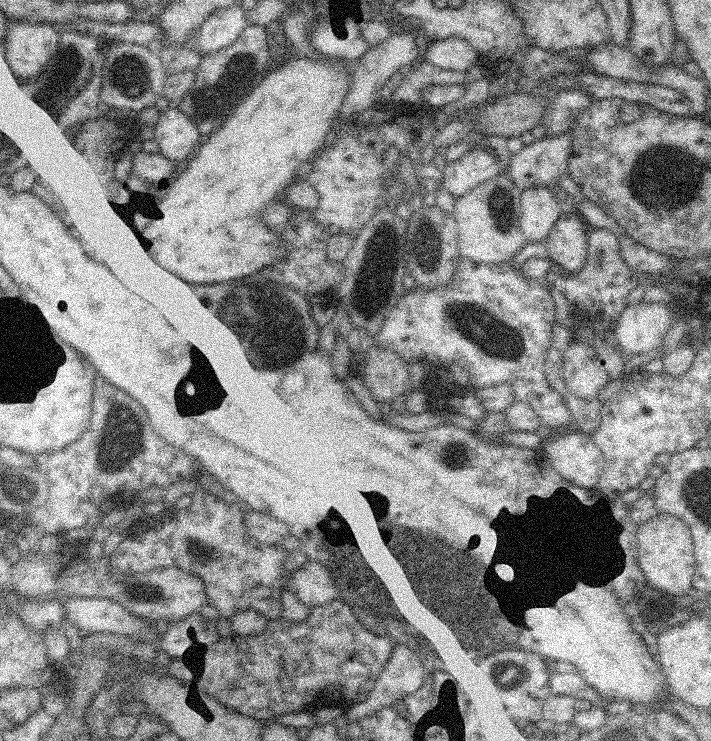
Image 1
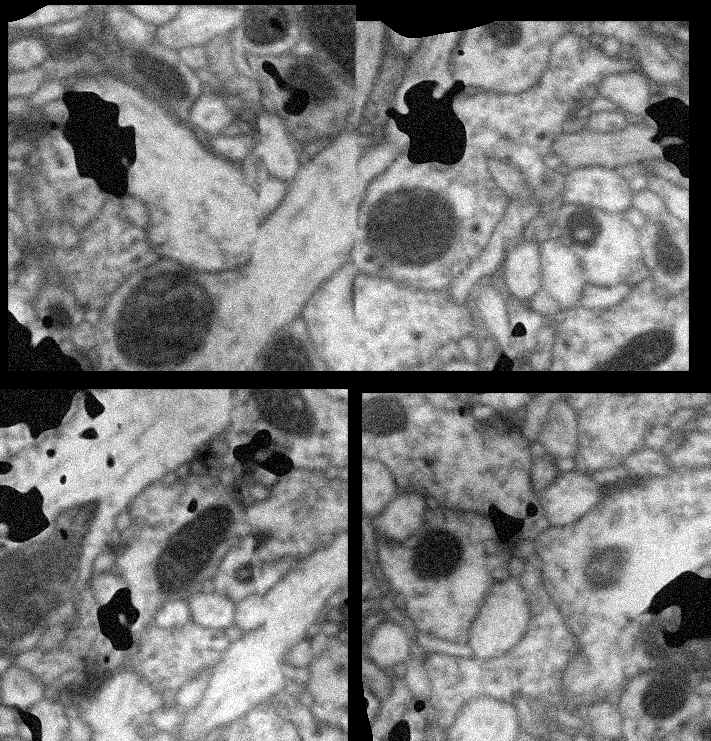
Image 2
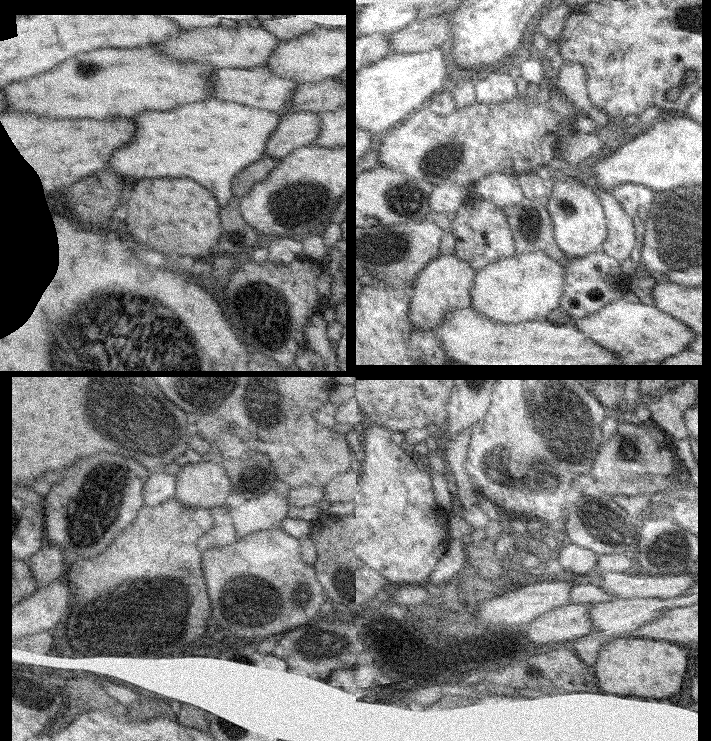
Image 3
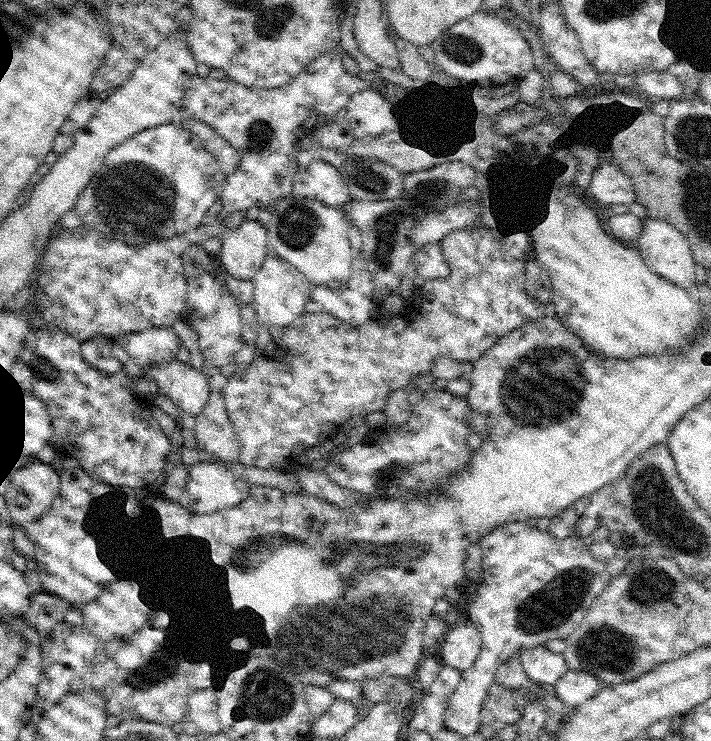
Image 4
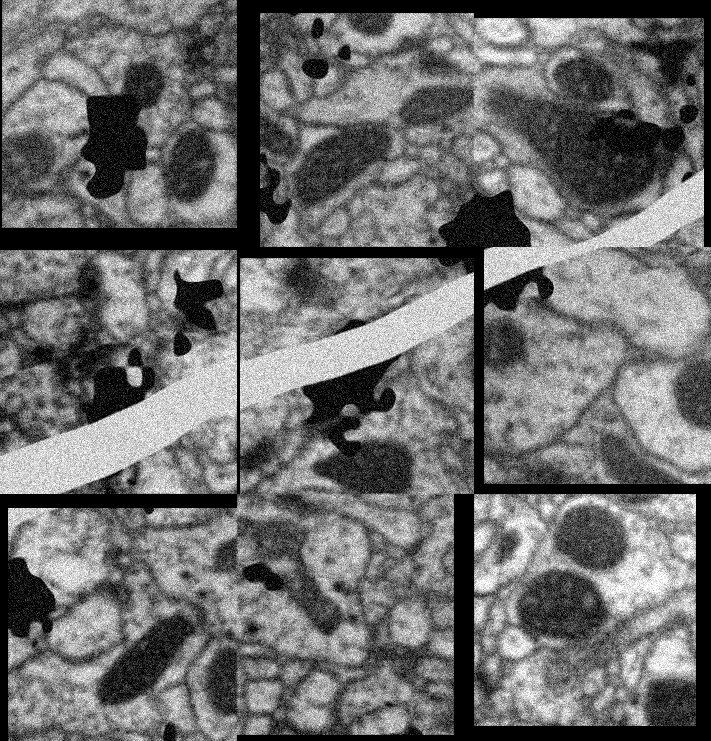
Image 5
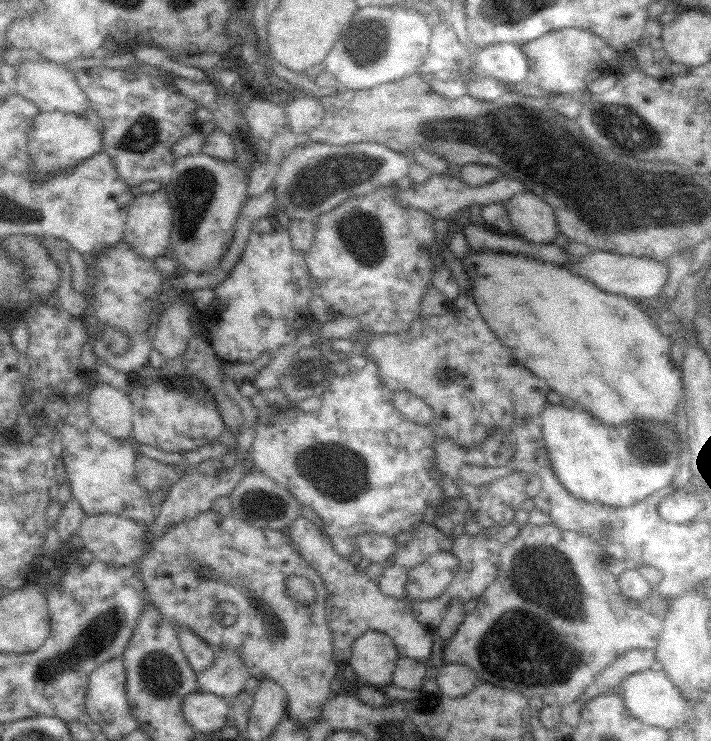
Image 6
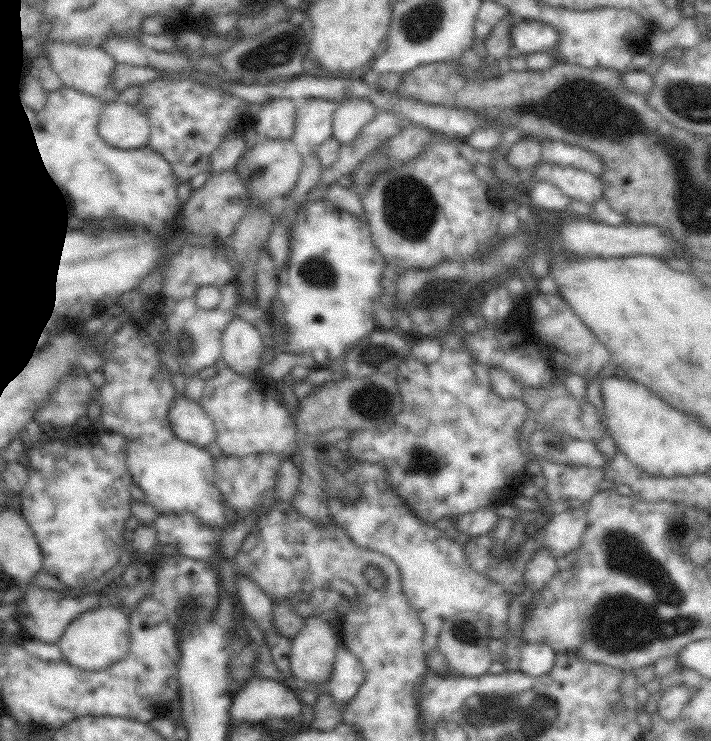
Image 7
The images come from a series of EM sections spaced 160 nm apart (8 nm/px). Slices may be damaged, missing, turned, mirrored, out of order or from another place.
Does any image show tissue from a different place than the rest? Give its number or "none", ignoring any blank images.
3

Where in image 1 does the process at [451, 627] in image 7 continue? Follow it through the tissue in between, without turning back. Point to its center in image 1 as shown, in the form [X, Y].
[312, 586]

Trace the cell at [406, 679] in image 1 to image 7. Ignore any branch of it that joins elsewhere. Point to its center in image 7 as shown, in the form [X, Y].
[259, 699]

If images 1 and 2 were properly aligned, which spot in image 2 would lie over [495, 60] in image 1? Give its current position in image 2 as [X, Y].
[574, 92]

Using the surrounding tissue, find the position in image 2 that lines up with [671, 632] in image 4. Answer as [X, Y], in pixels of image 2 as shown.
[318, 525]

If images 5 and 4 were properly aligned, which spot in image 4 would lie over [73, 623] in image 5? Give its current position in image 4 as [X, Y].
[105, 611]

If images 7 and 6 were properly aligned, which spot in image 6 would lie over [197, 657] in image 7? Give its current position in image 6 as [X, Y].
[112, 663]

